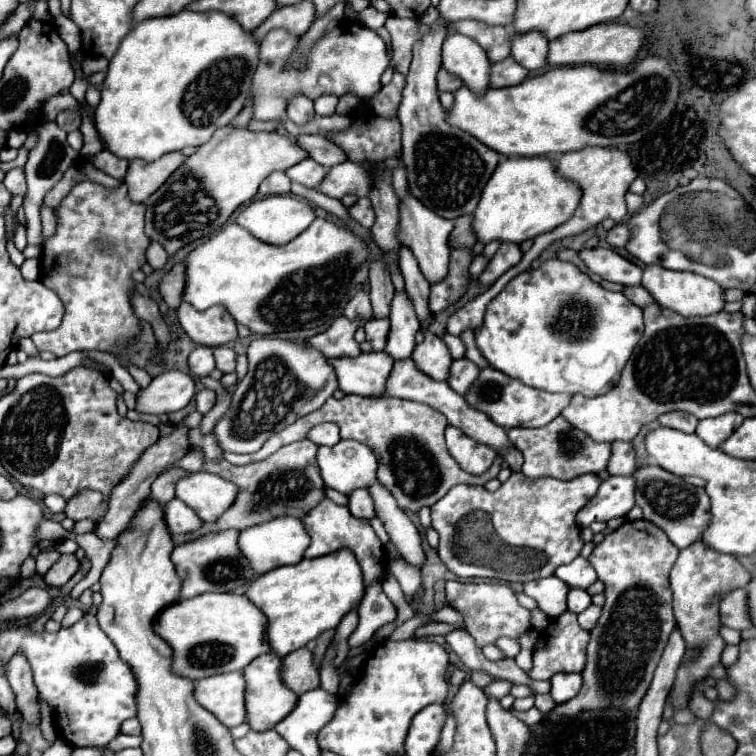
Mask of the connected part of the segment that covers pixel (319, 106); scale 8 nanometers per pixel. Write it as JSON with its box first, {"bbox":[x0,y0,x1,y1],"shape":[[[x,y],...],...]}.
{"bbox":[314,95,338,115],"shape":[[[322,95],[322,97],[318,97],[314,101],[316,115],[334,115],[336,103],[338,103],[338,97],[336,95]]]}

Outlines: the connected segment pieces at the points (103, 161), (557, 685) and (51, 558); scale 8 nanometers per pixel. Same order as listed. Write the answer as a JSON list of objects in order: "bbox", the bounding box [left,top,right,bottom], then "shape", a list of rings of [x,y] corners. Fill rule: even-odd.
[{"bbox":[90,149,128,179],"shape":[[[102,149],[98,155],[90,157],[90,161],[94,161],[94,165],[98,165],[98,169],[106,171],[108,175],[116,177],[116,179],[124,179],[126,169],[128,169],[128,159],[120,159],[114,153],[110,153],[108,149]]]},{"bbox":[550,673,582,703],"shape":[[[556,673],[552,679],[552,689],[550,695],[556,703],[564,703],[570,697],[574,697],[578,693],[578,689],[582,687],[582,675],[580,673]]]},{"bbox":[35,551,60,576],"shape":[[[42,551],[35,558],[36,571],[38,574],[44,576],[48,569],[59,559],[60,553],[58,551]]]}]

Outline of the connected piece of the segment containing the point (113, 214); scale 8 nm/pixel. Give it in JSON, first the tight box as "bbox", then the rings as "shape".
{"bbox":[30,181,152,387],"shape":[[[82,181],[72,187],[72,191],[62,199],[56,215],[56,233],[46,239],[44,251],[42,251],[42,275],[40,281],[48,285],[64,303],[66,315],[58,329],[48,333],[34,333],[30,339],[34,341],[38,351],[50,351],[56,357],[64,357],[72,351],[102,351],[110,353],[118,359],[122,367],[130,371],[130,375],[136,379],[140,387],[146,387],[152,377],[136,367],[130,357],[126,355],[126,349],[130,341],[138,339],[142,333],[140,319],[134,313],[132,297],[136,293],[136,283],[132,279],[132,273],[138,271],[146,263],[146,249],[150,245],[150,239],[144,233],[144,203],[134,203],[128,197],[128,187],[122,183],[116,189],[106,189],[92,181]]]}

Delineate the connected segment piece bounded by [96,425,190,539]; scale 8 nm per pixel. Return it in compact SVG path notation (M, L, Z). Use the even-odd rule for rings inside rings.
M178 425L170 435L160 437L152 447L148 447L148 449L142 453L142 457L140 457L138 463L134 465L132 473L130 473L118 487L114 487L114 493L112 493L110 503L108 503L108 511L106 511L106 515L100 519L100 523L98 523L98 527L96 527L96 535L98 535L100 539L116 539L118 533L128 527L128 523L132 521L136 509L142 505L144 499L150 497L150 485L154 483L154 479L156 479L168 465L180 461L180 459L188 453L188 449L190 449L188 431L190 431L190 429L188 429L186 425Z

